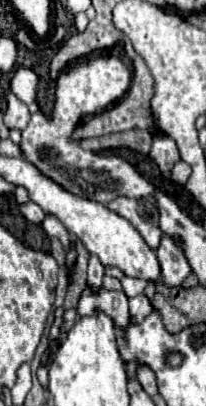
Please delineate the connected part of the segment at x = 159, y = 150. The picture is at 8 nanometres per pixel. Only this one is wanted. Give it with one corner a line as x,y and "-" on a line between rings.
155,135
149,157
159,165
161,173
165,177
169,177
173,165
179,161
179,151
177,151
175,141
171,137
167,137
167,135

